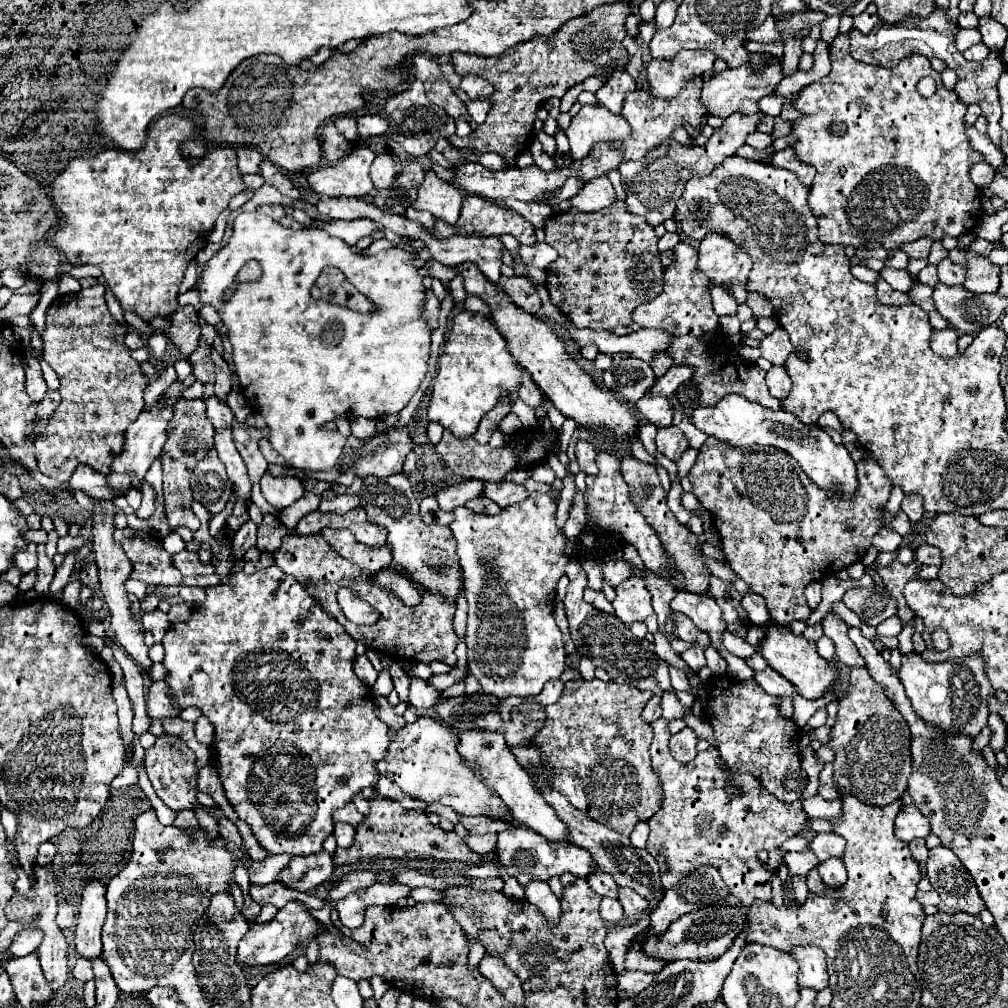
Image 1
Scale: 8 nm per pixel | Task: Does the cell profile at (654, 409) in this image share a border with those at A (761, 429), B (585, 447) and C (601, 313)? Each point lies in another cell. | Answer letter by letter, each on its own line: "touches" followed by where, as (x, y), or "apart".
A: apart
B: apart
C: apart

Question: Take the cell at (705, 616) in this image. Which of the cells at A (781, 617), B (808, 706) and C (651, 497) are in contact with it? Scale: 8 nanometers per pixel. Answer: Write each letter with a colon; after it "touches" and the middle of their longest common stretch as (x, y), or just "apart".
A: apart
B: apart
C: touches (692, 591)

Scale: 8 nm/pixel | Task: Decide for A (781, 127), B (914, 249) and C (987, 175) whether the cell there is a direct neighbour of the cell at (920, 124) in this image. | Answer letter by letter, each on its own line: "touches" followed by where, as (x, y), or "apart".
A: touches (790, 127)
B: touches (918, 239)
C: touches (970, 176)

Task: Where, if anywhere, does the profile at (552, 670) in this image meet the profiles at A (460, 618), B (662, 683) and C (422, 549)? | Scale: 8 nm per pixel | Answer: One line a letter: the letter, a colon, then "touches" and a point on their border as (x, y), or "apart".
A: touches (467, 610)
B: touches (565, 566)
C: touches (456, 553)

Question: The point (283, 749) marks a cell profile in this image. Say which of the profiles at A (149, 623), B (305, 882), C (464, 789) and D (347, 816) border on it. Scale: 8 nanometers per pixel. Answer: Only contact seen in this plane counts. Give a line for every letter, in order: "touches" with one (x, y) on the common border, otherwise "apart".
A: touches (164, 633)
B: touches (308, 854)
C: touches (380, 759)
D: touches (337, 809)

